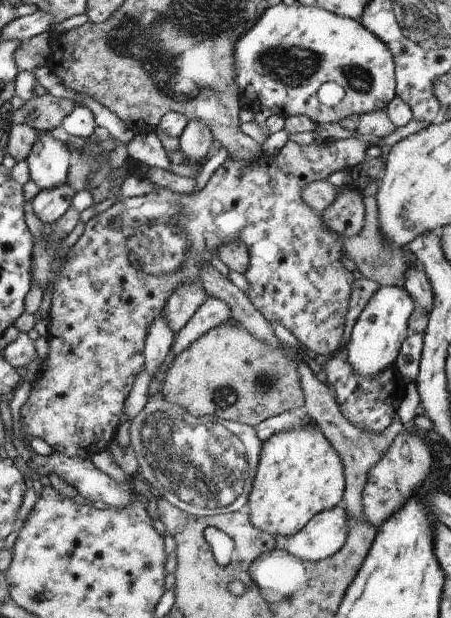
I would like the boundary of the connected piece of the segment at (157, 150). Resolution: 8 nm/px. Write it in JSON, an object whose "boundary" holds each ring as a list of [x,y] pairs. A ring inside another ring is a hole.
{"boundary":[[[136,130],[133,139],[125,146],[129,159],[169,171],[171,162],[155,131]]]}

